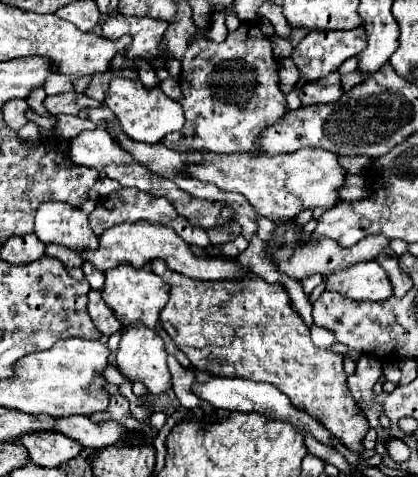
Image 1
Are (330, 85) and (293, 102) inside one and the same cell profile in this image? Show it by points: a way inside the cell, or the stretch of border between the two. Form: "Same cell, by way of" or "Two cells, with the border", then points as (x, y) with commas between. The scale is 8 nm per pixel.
Two cells, with the border (302, 105), (300, 99), (300, 92), (303, 86), (306, 84), (306, 81)

